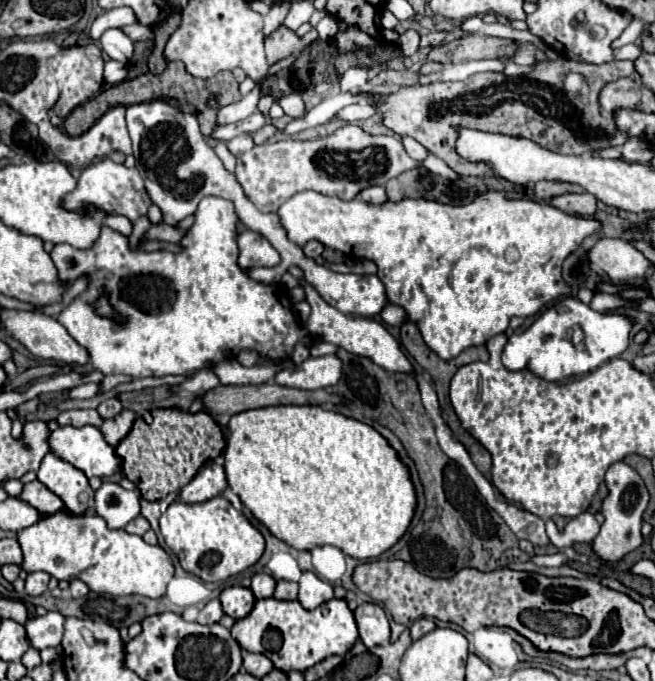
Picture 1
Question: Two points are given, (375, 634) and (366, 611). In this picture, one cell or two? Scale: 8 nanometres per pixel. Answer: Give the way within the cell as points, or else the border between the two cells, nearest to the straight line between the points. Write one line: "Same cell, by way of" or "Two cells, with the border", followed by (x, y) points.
Same cell, by way of (363, 617)

